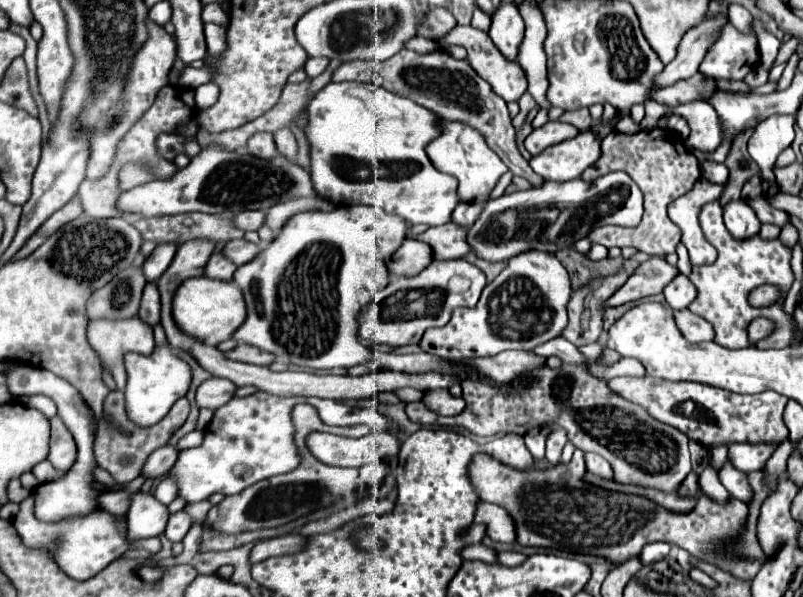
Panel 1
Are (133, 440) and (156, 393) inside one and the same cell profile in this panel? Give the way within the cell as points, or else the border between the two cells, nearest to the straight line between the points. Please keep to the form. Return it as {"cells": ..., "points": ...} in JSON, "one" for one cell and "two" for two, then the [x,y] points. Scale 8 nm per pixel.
{"cells":"two","points":[[126,411],[129,418],[135,424],[147,427],[154,426],[157,422],[160,422],[169,413],[170,407],[172,407]]}

